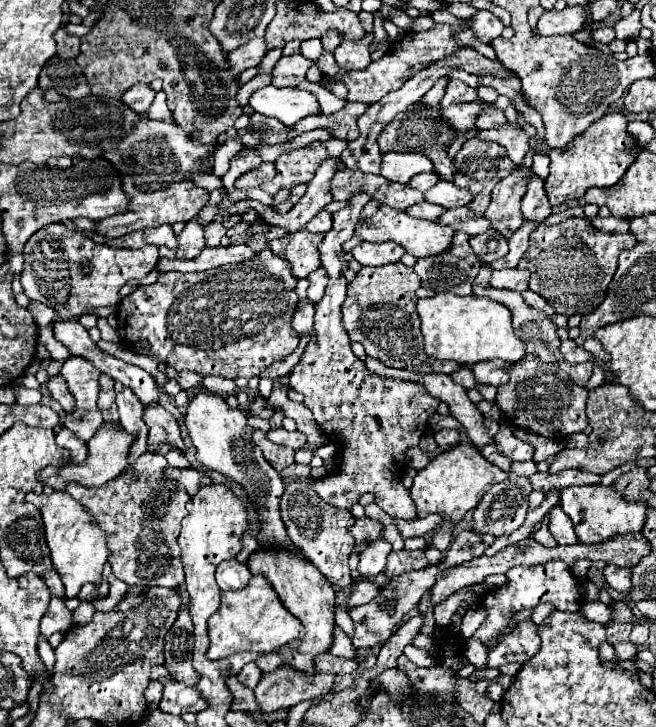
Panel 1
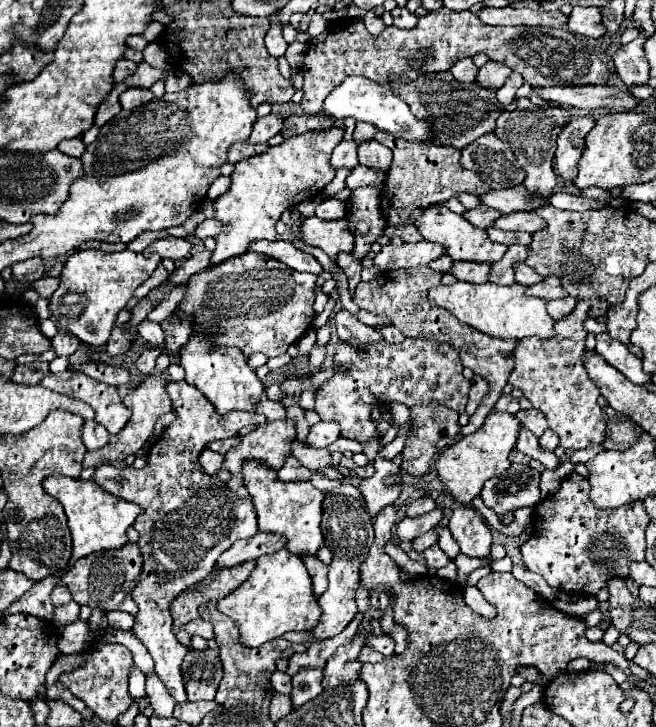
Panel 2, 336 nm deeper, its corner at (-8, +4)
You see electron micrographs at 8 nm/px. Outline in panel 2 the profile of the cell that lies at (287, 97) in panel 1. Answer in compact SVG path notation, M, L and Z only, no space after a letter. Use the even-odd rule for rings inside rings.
M347 77L341 85L337 85L327 99L323 101L323 113L335 121L343 121L347 117L353 117L355 121L365 121L375 125L381 131L389 131L399 139L407 141L427 141L431 137L431 131L427 129L425 121L419 121L407 103L393 95L391 89L383 89L381 85L369 81L367 77Z

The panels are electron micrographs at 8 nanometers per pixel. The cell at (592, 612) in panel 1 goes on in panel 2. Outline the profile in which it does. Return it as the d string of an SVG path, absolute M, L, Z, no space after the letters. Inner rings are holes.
M437 545L429 547L427 551L423 551L423 555L425 555L425 559L427 559L427 565L433 567L433 569L441 569L441 567L445 567L445 565L451 561L451 559L441 551L441 547L437 547Z

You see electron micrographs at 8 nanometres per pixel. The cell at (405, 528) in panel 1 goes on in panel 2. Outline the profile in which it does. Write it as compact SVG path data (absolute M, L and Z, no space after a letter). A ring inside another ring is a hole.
M473 507L455 509L447 527L467 557L489 557L491 533L483 517Z

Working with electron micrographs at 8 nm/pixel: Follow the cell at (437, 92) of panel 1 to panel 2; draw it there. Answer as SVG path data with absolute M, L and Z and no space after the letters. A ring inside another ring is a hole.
M461 59L457 61L453 67L451 67L451 75L463 83L471 83L475 81L475 75L477 75L477 67L471 59Z

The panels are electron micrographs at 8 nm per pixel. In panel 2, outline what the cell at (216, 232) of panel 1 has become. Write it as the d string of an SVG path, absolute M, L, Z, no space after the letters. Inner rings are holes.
M205 219L205 221L195 229L195 235L197 235L199 239L217 237L217 235L219 235L219 229L223 229L221 225L223 225L223 223L217 221L217 219Z

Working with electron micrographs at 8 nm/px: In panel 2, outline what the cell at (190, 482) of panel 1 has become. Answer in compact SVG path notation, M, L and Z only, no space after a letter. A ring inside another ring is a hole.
M205 449L205 451L199 455L199 463L201 463L201 469L210 477L219 477L219 479L223 479L223 481L229 481L229 479L231 479L231 473L221 465L224 458L225 457L219 453L213 453L213 451Z

